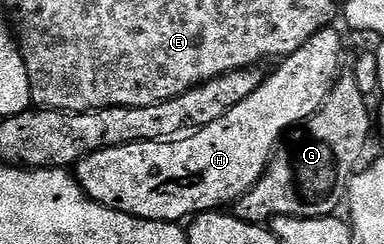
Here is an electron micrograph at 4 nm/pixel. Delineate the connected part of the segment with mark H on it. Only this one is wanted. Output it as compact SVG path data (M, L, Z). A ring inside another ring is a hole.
M330 26L316 32L303 47L276 65L277 72L270 71L266 75L263 86L259 86L255 94L250 94L247 102L239 102L235 110L227 110L223 118L215 118L215 122L206 128L196 129L171 140L135 142L87 154L75 165L75 175L82 190L95 202L111 210L144 220L181 222L184 216L196 218L203 212L221 210L236 204L237 199L247 194L247 190L251 190L255 182L259 182L259 178L265 175L265 167L273 159L286 133L320 110L334 82L341 75L341 36L335 29Z

